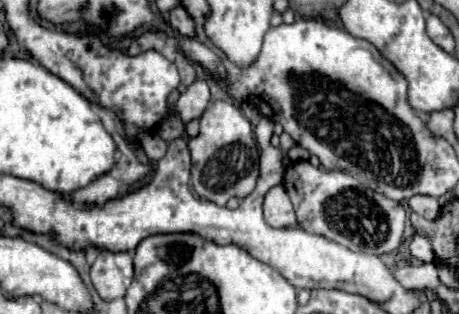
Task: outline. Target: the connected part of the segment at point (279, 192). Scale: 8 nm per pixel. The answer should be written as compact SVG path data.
M276 185L268 191L264 199L264 217L272 227L294 227L296 215L292 209L292 201L282 185Z

